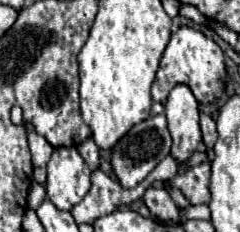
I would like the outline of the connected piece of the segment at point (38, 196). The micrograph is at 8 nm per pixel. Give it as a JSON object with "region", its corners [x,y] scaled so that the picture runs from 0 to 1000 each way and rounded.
{"region":[[[129,806],[121,815],[121,841],[113,841],[113,884],[154,901],[171,858],[188,858],[188,806]]]}

